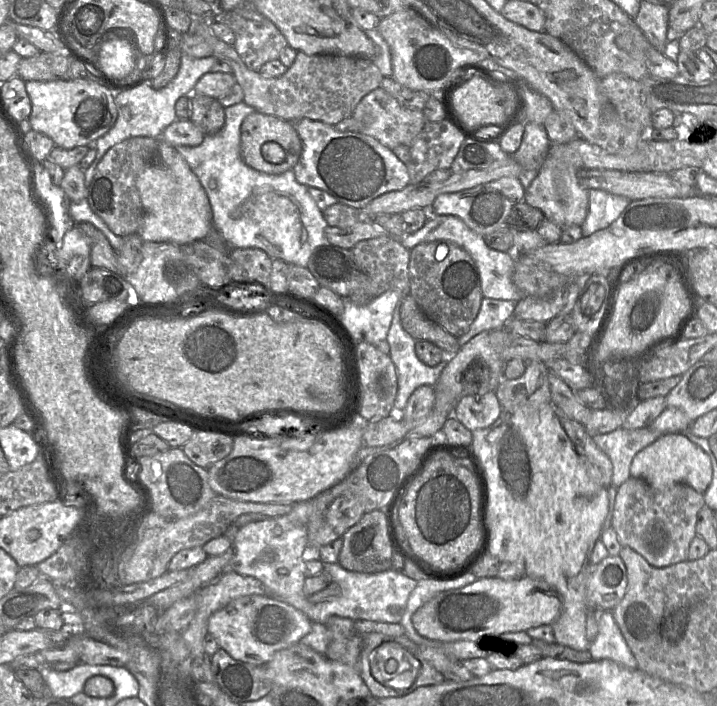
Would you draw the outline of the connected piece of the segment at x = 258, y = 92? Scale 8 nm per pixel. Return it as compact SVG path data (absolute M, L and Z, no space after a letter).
M214 16L192 17L189 32L201 36L213 50L213 56L232 68L237 84L244 92L244 102L257 112L279 117L287 121L310 119L335 125L352 113L361 99L381 86L383 75L372 60L334 54L307 55L298 51L294 63L282 76L264 78L250 70L233 46L217 38L211 30Z

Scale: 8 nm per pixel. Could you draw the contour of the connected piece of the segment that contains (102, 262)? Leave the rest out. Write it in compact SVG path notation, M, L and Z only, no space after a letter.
M89 222L76 223L90 247L91 267L101 267L119 273L117 252L105 235Z

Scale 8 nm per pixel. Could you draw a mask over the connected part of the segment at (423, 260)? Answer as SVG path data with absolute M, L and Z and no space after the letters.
M447 241L420 243L410 250L410 295L423 313L456 338L465 334L483 299L478 268L460 246Z

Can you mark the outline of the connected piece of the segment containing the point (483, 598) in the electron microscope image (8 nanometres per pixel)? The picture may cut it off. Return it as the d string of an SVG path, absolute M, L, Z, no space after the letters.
M524 576L517 580L479 578L462 588L438 593L412 616L416 632L432 641L478 641L485 636L527 631L558 620L563 610L558 592L547 582Z

